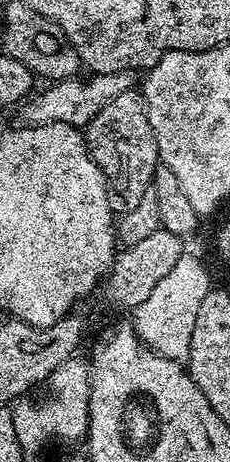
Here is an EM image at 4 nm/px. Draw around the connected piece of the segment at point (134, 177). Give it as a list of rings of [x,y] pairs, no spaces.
[[[132,88],[124,91],[124,95],[116,95],[116,99],[112,99],[112,103],[108,103],[108,107],[104,107],[104,111],[100,111],[100,115],[96,115],[96,119],[92,119],[90,124],[85,126],[84,140],[90,157],[100,167],[106,180],[110,209],[116,215],[135,210],[144,191],[153,186],[154,173],[160,164],[156,135],[152,131],[152,123],[148,123],[148,107],[141,92]]]

